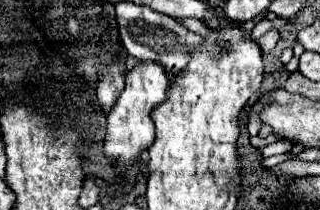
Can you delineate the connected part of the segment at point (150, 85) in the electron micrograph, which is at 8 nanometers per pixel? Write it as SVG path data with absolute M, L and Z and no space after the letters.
M135 62L131 70L125 72L125 88L119 100L113 104L107 114L107 138L105 138L105 154L121 168L131 166L139 152L149 148L155 138L155 126L151 120L153 106L161 104L169 86L167 70L159 62Z

